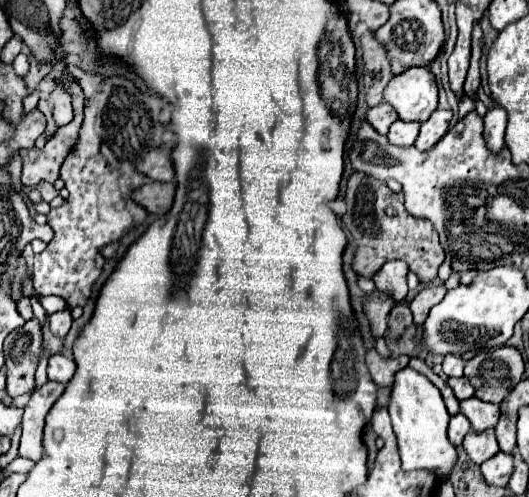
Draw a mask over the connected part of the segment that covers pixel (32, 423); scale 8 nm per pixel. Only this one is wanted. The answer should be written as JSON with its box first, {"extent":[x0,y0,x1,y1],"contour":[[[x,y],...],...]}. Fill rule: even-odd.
{"extent":[19,382,65,462],"contour":[[[47,382],[33,392],[30,401],[23,407],[22,435],[19,456],[37,462],[43,456],[43,430],[45,418],[57,398],[63,394],[65,384]]]}

